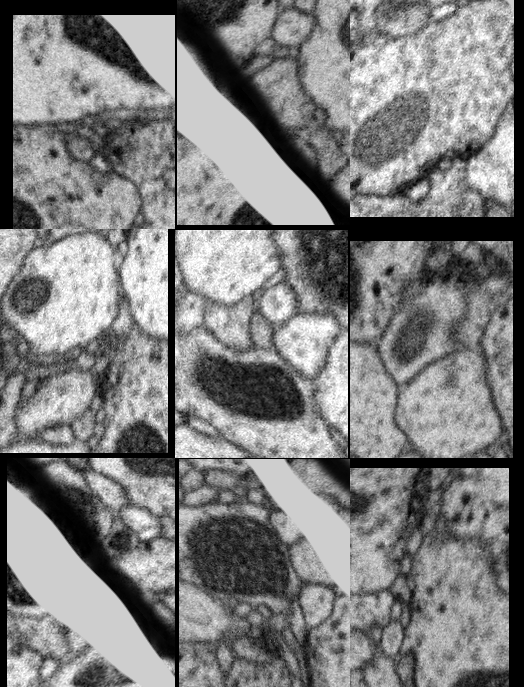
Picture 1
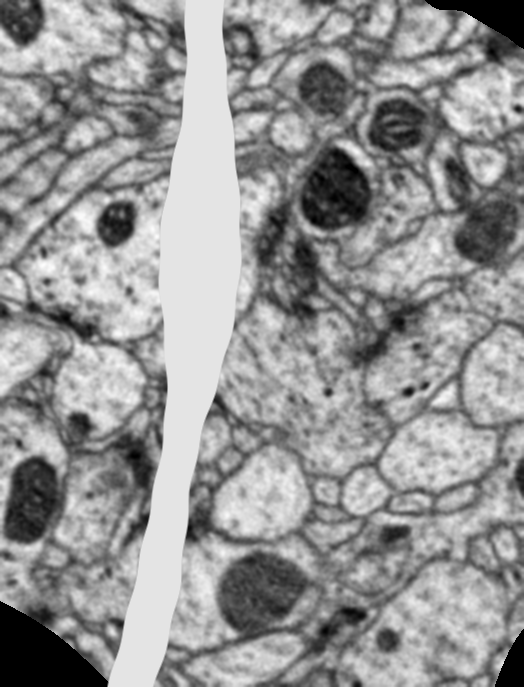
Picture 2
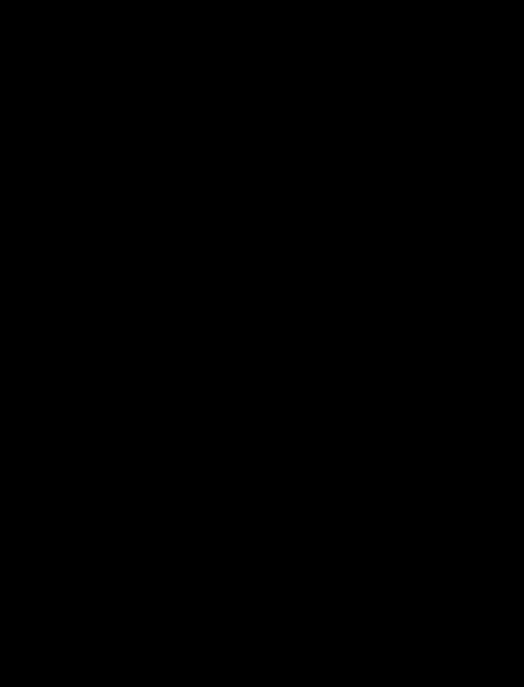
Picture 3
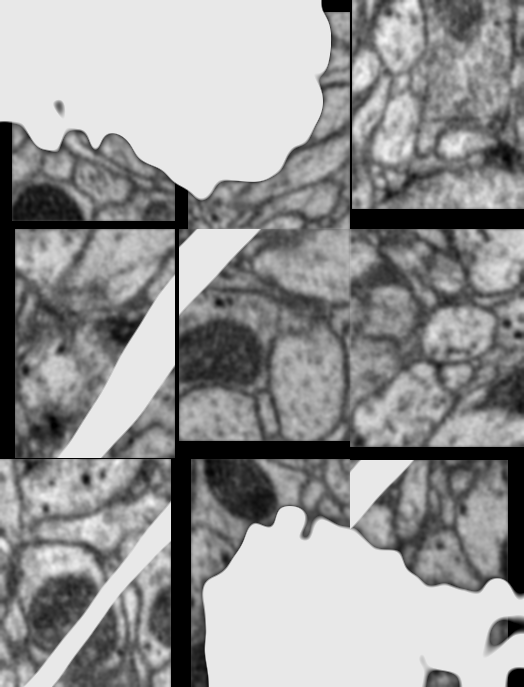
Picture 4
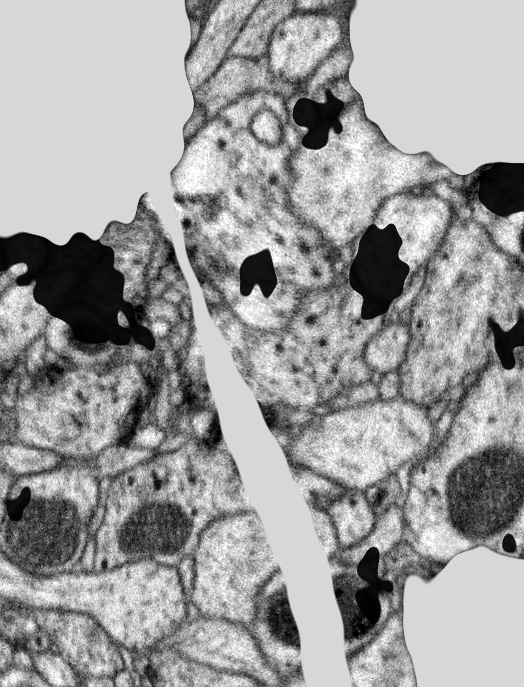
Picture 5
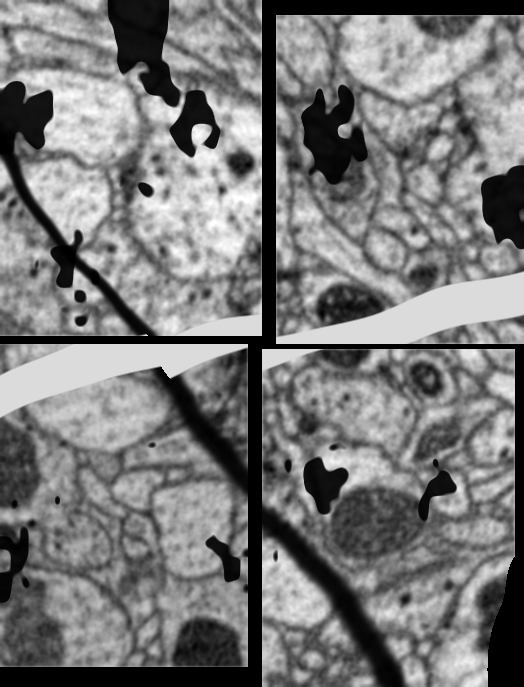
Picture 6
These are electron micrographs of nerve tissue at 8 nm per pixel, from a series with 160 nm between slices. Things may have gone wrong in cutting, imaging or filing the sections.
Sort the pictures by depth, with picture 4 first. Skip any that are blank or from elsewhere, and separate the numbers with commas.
4, 5, 6, 2, 1

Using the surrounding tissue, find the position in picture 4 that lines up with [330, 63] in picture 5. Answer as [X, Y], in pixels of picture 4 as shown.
[504, 342]

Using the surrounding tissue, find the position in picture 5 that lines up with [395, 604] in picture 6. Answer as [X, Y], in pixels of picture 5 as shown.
[25, 604]

